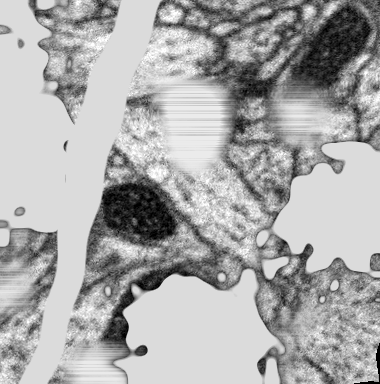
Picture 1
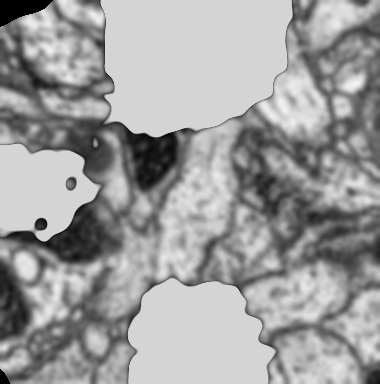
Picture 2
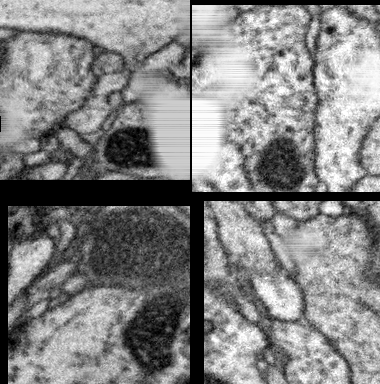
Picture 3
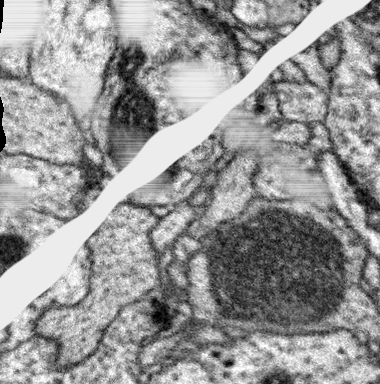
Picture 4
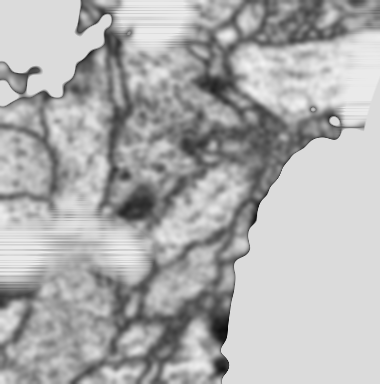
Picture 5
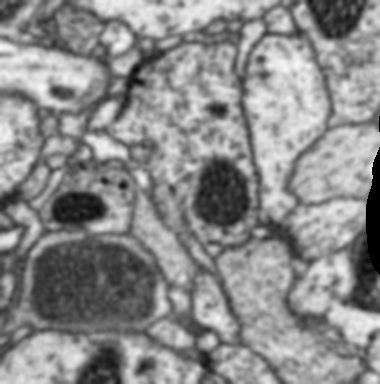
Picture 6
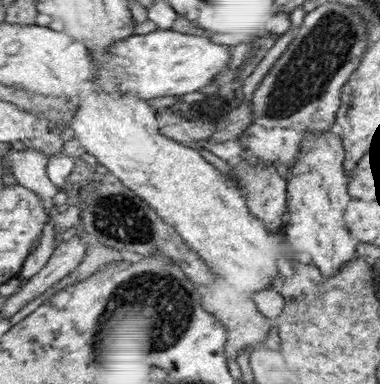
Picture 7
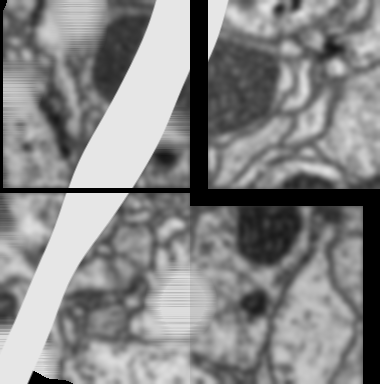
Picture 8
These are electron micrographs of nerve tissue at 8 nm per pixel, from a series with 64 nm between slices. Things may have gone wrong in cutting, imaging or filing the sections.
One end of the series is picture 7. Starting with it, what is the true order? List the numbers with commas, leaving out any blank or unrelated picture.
7, 1, 2, 5, 3, 6, 8, 4

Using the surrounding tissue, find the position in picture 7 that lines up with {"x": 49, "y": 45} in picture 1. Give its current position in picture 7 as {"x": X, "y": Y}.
{"x": 73, "y": 59}

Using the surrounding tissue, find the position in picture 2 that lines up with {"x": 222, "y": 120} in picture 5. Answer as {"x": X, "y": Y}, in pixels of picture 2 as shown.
{"x": 263, "y": 153}

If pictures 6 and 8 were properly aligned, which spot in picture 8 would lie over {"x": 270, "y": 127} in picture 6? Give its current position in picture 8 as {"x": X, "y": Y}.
{"x": 304, "y": 302}

